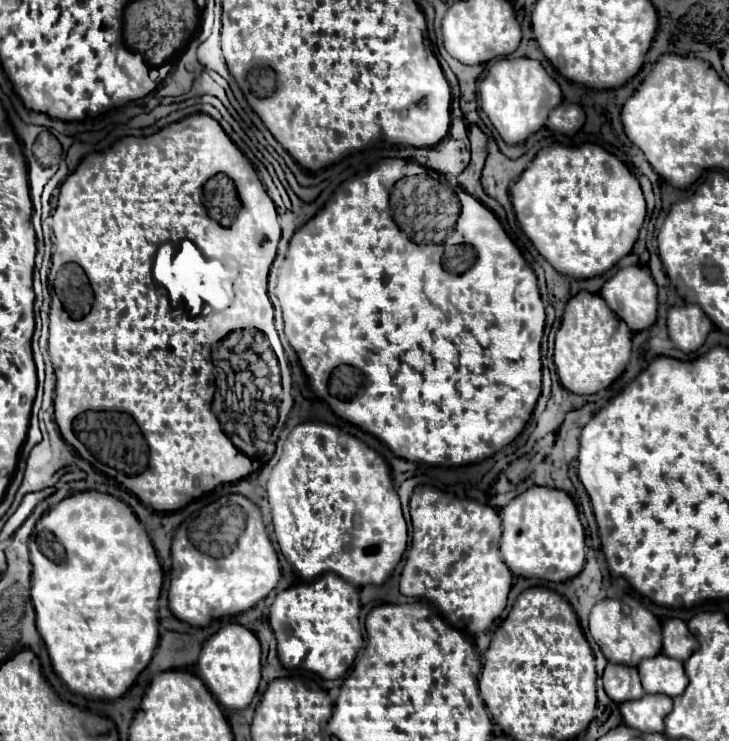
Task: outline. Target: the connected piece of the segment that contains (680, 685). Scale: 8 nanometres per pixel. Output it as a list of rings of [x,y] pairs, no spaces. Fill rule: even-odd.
[[[657,654],[655,658],[643,660],[637,668],[647,694],[667,694],[669,698],[675,698],[687,688],[689,680],[685,676],[683,662],[675,658]]]

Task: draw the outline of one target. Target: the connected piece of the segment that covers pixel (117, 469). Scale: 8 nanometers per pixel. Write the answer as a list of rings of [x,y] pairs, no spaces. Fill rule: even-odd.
[[[193,114],[193,116],[187,116],[187,118],[183,118],[183,120],[181,120],[181,122],[174,122],[174,123],[171,123],[171,124],[169,124],[169,125],[167,125],[167,126],[166,126],[166,127],[164,127],[164,128],[163,128],[163,129],[161,129],[161,130],[159,130],[159,131],[158,131],[158,132],[156,132],[156,133],[155,133],[155,134],[152,134],[152,135],[150,135],[150,136],[140,136],[140,137],[135,137],[135,136],[127,136],[127,137],[124,137],[124,138],[121,138],[121,139],[119,139],[119,140],[118,140],[118,141],[116,141],[116,142],[115,142],[115,143],[114,143],[114,144],[113,144],[113,145],[112,145],[112,146],[111,146],[111,147],[110,147],[110,148],[108,148],[108,149],[107,149],[107,150],[105,150],[105,151],[103,151],[103,152],[94,152],[94,153],[90,153],[90,154],[89,154],[89,156],[85,156],[85,158],[83,158],[83,162],[81,162],[81,164],[79,164],[79,166],[77,166],[77,170],[75,170],[75,172],[73,172],[73,174],[69,174],[69,176],[67,176],[67,180],[65,180],[65,182],[63,182],[63,186],[61,186],[61,194],[59,194],[59,206],[57,206],[57,208],[55,208],[55,214],[53,214],[53,224],[51,224],[51,230],[53,230],[53,232],[52,232],[52,243],[53,243],[53,237],[54,237],[54,235],[53,235],[53,234],[55,234],[55,254],[52,254],[52,266],[51,266],[51,269],[50,269],[50,273],[49,273],[49,276],[48,276],[48,280],[49,280],[49,287],[50,287],[50,293],[51,293],[51,297],[52,297],[52,302],[51,302],[51,308],[50,308],[50,312],[49,312],[49,356],[51,356],[51,362],[53,362],[53,368],[55,368],[55,376],[57,376],[57,386],[55,386],[55,422],[57,422],[57,426],[59,426],[59,430],[61,430],[61,436],[63,436],[63,438],[65,438],[65,440],[67,440],[67,442],[69,442],[69,445],[71,445],[71,446],[72,446],[72,447],[73,447],[73,448],[74,448],[74,450],[75,450],[75,451],[76,451],[76,452],[77,452],[77,454],[78,454],[78,455],[79,455],[79,456],[80,456],[80,457],[81,457],[81,458],[82,458],[82,459],[84,459],[84,460],[86,460],[86,461],[88,461],[88,462],[91,462],[91,466],[93,466],[93,468],[97,468],[97,470],[99,470],[99,472],[103,472],[103,474],[107,474],[107,476],[111,476],[111,478],[115,478],[115,480],[117,480],[117,482],[119,482],[119,484],[123,484],[123,486],[125,486],[125,488],[127,488],[127,490],[131,490],[131,492],[133,492],[133,494],[135,494],[135,496],[137,496],[137,498],[139,498],[139,500],[141,500],[141,502],[143,502],[143,504],[145,504],[145,506],[149,506],[149,508],[153,508],[153,510],[155,510],[155,511],[157,511],[157,512],[174,512],[174,511],[178,511],[178,510],[181,510],[181,509],[182,509],[182,508],[185,508],[185,506],[187,506],[187,505],[188,505],[188,504],[189,504],[189,503],[190,503],[190,502],[192,502],[192,501],[193,501],[193,500],[195,500],[195,498],[201,498],[201,496],[203,496],[203,495],[204,495],[204,494],[207,494],[207,493],[209,493],[209,492],[212,492],[212,491],[213,491],[213,490],[214,490],[214,489],[215,489],[215,488],[216,488],[216,487],[218,487],[218,486],[219,486],[219,485],[221,485],[221,484],[225,484],[225,482],[237,482],[237,480],[241,480],[241,478],[245,478],[245,476],[249,476],[249,475],[250,475],[250,474],[251,474],[251,473],[252,473],[252,472],[253,472],[253,471],[254,471],[254,470],[253,470],[253,468],[252,468],[252,460],[251,460],[251,459],[250,459],[250,458],[249,458],[249,457],[248,457],[248,456],[245,456],[245,455],[243,455],[243,454],[241,454],[241,452],[240,452],[240,451],[239,451],[239,450],[238,450],[238,449],[237,449],[237,448],[236,448],[236,447],[235,447],[235,446],[234,446],[234,444],[233,444],[233,443],[232,443],[232,442],[231,442],[231,440],[229,440],[229,438],[227,438],[227,436],[225,436],[225,434],[223,434],[223,430],[221,430],[221,426],[219,426],[219,420],[217,420],[217,418],[215,418],[215,414],[213,414],[213,412],[211,412],[211,402],[213,402],[213,394],[215,394],[215,388],[213,388],[213,386],[211,386],[211,382],[209,382],[209,376],[211,376],[211,370],[213,370],[213,364],[211,364],[211,346],[213,346],[213,344],[215,344],[215,330],[207,330],[207,310],[203,310],[203,318],[191,318],[191,314],[187,314],[187,310],[183,310],[183,306],[171,306],[171,300],[169,300],[169,294],[167,294],[167,290],[163,290],[163,288],[161,288],[161,286],[157,286],[157,282],[155,282],[155,278],[153,278],[153,262],[155,262],[155,252],[157,252],[157,248],[159,248],[159,246],[161,246],[161,242],[173,242],[173,240],[183,240],[183,238],[191,238],[191,242],[195,242],[195,244],[197,244],[197,246],[199,246],[199,248],[201,248],[201,250],[203,250],[203,254],[207,254],[207,258],[227,258],[227,256],[231,256],[231,258],[235,258],[235,260],[237,260],[237,262],[239,262],[239,274],[237,274],[237,278],[247,278],[247,282],[237,282],[237,280],[235,280],[235,282],[233,282],[233,284],[255,284],[255,286],[267,286],[267,274],[269,274],[269,268],[271,268],[271,262],[273,262],[273,258],[275,258],[275,252],[277,252],[277,244],[279,244],[279,238],[281,238],[281,228],[279,228],[279,218],[278,218],[278,214],[279,214],[279,213],[278,213],[278,212],[277,212],[277,210],[275,210],[275,204],[273,204],[273,200],[271,200],[271,198],[269,198],[269,196],[267,196],[267,191],[266,191],[266,189],[265,189],[265,187],[264,187],[264,185],[263,185],[263,183],[262,183],[262,181],[261,181],[261,179],[260,179],[260,177],[259,177],[259,176],[258,176],[258,174],[257,174],[257,172],[256,172],[256,170],[255,170],[255,169],[256,169],[256,168],[254,168],[254,167],[256,167],[256,165],[253,165],[253,164],[252,164],[252,163],[251,163],[251,161],[250,161],[250,160],[249,160],[249,159],[248,159],[248,158],[247,158],[247,156],[246,156],[246,155],[245,155],[245,154],[244,154],[244,153],[243,153],[243,152],[242,152],[242,151],[241,151],[241,149],[240,149],[240,148],[239,148],[239,147],[238,147],[238,146],[237,146],[237,145],[236,145],[236,144],[235,144],[235,142],[233,142],[233,141],[232,141],[232,140],[231,140],[231,138],[229,138],[229,136],[227,136],[227,134],[225,134],[225,132],[223,132],[223,128],[221,128],[221,126],[219,126],[219,122],[217,122],[217,120],[213,120],[213,118],[211,118],[211,116],[207,116],[207,114]],[[57,284],[89,284],[89,288],[93,288],[93,292],[95,292],[95,304],[93,304],[93,310],[91,310],[91,312],[89,312],[89,314],[87,314],[87,316],[85,316],[85,318],[81,318],[81,320],[71,320],[71,318],[69,318],[69,314],[67,314],[67,310],[65,310],[65,307],[64,307],[64,306],[63,306],[63,302],[61,302],[61,298],[59,298],[59,296],[57,296],[57,292],[55,292],[55,286],[57,286]]]

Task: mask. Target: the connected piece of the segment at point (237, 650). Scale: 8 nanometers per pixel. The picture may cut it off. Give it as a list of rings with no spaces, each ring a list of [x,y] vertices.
[[[227,624],[215,632],[203,646],[199,654],[199,676],[211,694],[219,700],[223,708],[243,710],[251,704],[257,694],[261,680],[261,644],[257,636],[241,624]]]

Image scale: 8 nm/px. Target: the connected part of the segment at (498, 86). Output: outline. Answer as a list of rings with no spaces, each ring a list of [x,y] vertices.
[[[501,58],[479,82],[479,98],[483,112],[501,138],[507,144],[519,144],[537,132],[545,124],[549,112],[561,104],[561,88],[545,72],[541,62],[531,58]]]

